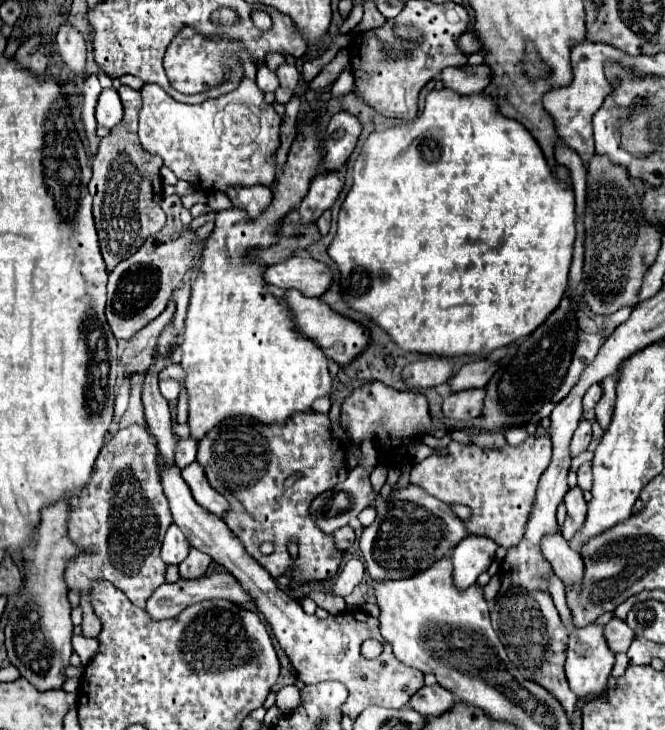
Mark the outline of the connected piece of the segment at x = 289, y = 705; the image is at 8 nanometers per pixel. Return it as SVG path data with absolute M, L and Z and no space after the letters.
M283 686L275 692L275 704L279 710L283 710L285 714L291 712L295 706L297 706L297 700L299 700L299 690L295 686Z

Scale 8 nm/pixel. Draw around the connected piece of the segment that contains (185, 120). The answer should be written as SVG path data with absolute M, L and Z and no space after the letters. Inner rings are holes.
M249 56L243 64L243 78L237 90L219 96L215 100L205 100L203 104L189 106L173 100L167 92L163 92L157 84L145 84L141 88L143 94L143 106L139 110L139 140L141 146L159 158L163 158L163 164L181 180L187 180L193 188L197 188L203 194L211 192L225 192L231 186L271 186L275 180L275 160L273 154L279 148L279 124L281 118L273 110L271 104L265 104L263 92L255 84L255 68L249 64Z

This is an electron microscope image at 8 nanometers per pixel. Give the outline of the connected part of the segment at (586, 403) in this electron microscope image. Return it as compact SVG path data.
M593 384L593 386L587 390L587 394L583 396L583 412L585 412L585 414L591 414L593 408L595 408L595 404L599 402L599 398L601 398L601 386L599 386L599 384Z

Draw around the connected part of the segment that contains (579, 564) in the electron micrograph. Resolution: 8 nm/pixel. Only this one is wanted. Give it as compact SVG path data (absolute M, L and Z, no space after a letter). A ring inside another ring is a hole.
M561 534L549 536L547 540L541 542L543 556L551 562L553 572L561 578L565 584L565 590L581 590L581 580L583 580L583 558L577 550L573 550Z

